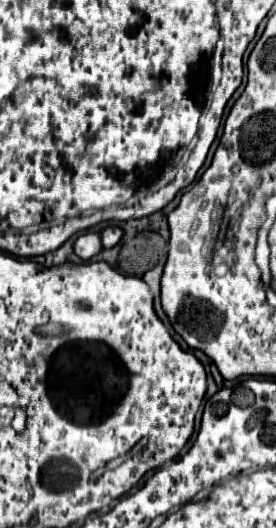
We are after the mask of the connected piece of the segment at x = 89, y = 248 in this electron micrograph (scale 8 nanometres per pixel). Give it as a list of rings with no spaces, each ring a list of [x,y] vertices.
[[[83,233],[75,239],[73,243],[73,251],[81,257],[81,259],[91,259],[93,255],[97,255],[101,251],[101,239],[97,233]]]

